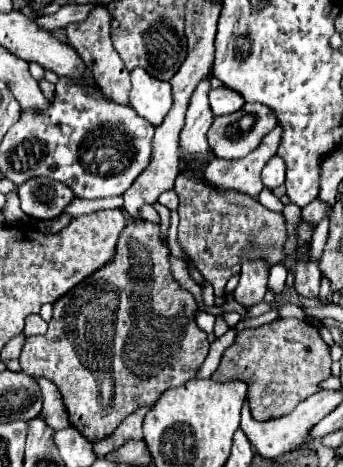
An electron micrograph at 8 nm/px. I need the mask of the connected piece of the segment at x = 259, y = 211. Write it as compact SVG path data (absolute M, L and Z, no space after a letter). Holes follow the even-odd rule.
M180 174L176 178L176 194L180 198L178 206L178 244L184 254L194 262L198 272L206 278L208 284L214 288L214 296L222 296L226 280L240 272L240 264L244 258L262 258L268 266L284 264L288 272L294 274L296 292L304 298L316 298L320 292L320 268L318 260L310 260L310 240L314 226L300 220L298 224L298 246L292 254L286 254L286 218L280 212L272 212L264 208L258 200L248 198L240 192L222 192L210 188L204 180L192 182ZM306 246L306 252L300 248Z

